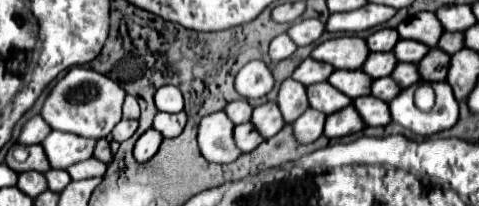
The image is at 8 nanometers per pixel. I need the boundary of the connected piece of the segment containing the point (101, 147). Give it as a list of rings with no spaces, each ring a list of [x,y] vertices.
[[[101,138],[97,144],[95,144],[95,152],[93,152],[93,156],[97,158],[97,160],[101,160],[101,162],[111,162],[111,150],[109,150],[109,142],[105,140],[105,138]]]

